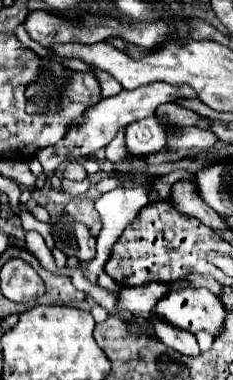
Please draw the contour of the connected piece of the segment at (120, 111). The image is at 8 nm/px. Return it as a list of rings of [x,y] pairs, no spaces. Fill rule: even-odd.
[[[153,83],[153,85],[143,85],[143,87],[137,87],[133,91],[127,91],[123,89],[119,95],[113,95],[113,97],[105,97],[101,99],[99,103],[91,105],[85,113],[83,113],[83,123],[75,123],[75,125],[69,125],[63,141],[59,145],[53,145],[53,147],[41,147],[37,149],[35,157],[42,163],[44,174],[47,178],[51,179],[55,175],[55,170],[61,163],[65,161],[81,161],[85,159],[87,155],[107,147],[117,131],[133,121],[139,121],[139,119],[145,119],[149,115],[155,113],[157,105],[161,103],[167,103],[167,101],[175,101],[177,97],[197,97],[193,93],[193,89],[189,89],[189,85],[179,85],[179,87],[173,87],[173,85],[161,85],[161,83]]]

